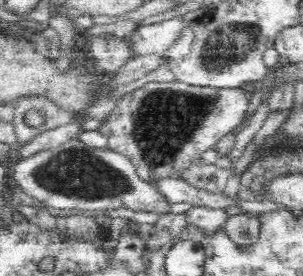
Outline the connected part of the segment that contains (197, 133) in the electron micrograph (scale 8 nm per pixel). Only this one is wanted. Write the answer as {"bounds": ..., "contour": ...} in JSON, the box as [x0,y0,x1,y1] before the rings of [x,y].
{"bounds":[98,80,249,187],"contour":[[[177,80],[150,82],[116,101],[114,108],[104,118],[104,124],[101,124],[98,130],[108,137],[109,150],[128,157],[138,177],[158,187],[167,179],[183,179],[184,172],[194,163],[198,163],[203,153],[213,150],[216,144],[224,141],[224,136],[243,122],[248,100],[249,98],[241,92],[241,88],[197,87]]]}

